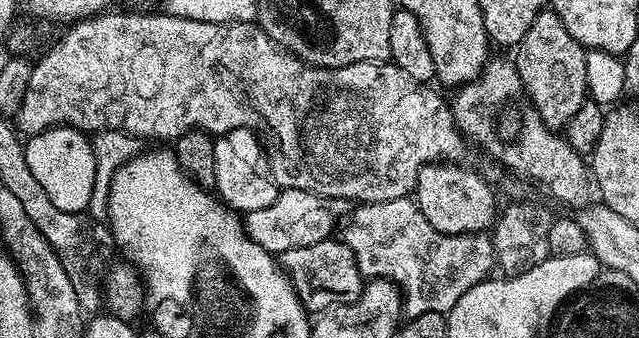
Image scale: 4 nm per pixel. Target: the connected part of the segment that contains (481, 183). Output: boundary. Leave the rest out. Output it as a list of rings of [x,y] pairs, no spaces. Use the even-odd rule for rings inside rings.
[[[439,161],[422,167],[416,188],[417,205],[428,225],[445,235],[489,232],[500,211],[499,204],[494,204],[494,191],[476,172],[458,166],[462,165],[454,161]]]

